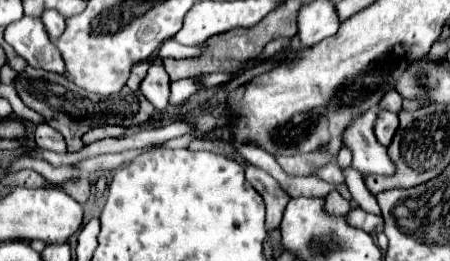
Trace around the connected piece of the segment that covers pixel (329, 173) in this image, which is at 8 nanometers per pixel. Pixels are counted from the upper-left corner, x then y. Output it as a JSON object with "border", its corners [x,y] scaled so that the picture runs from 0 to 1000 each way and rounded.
{"border":[[[727,625],[727,632],[709,640],[709,648],[696,663],[696,678],[718,686],[718,693],[744,709],[744,716],[762,701],[762,663],[758,663],[758,648],[753,648],[744,625]]]}

